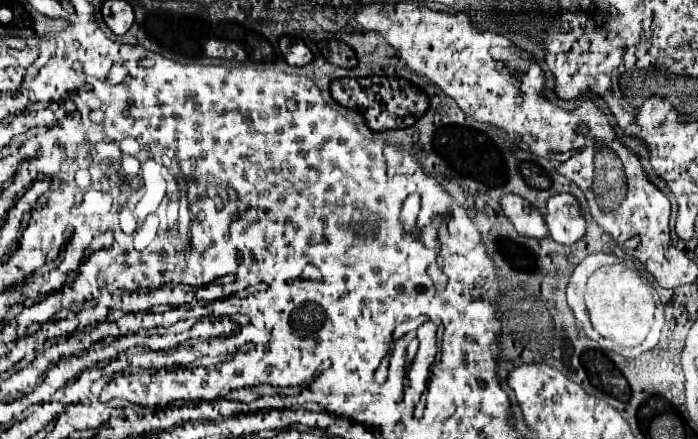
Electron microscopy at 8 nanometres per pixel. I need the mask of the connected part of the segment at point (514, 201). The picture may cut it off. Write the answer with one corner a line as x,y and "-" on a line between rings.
504,195
500,199
504,215
512,221
516,231
524,237
548,237
548,227
544,223
544,215
538,207
530,205
526,199
518,195

